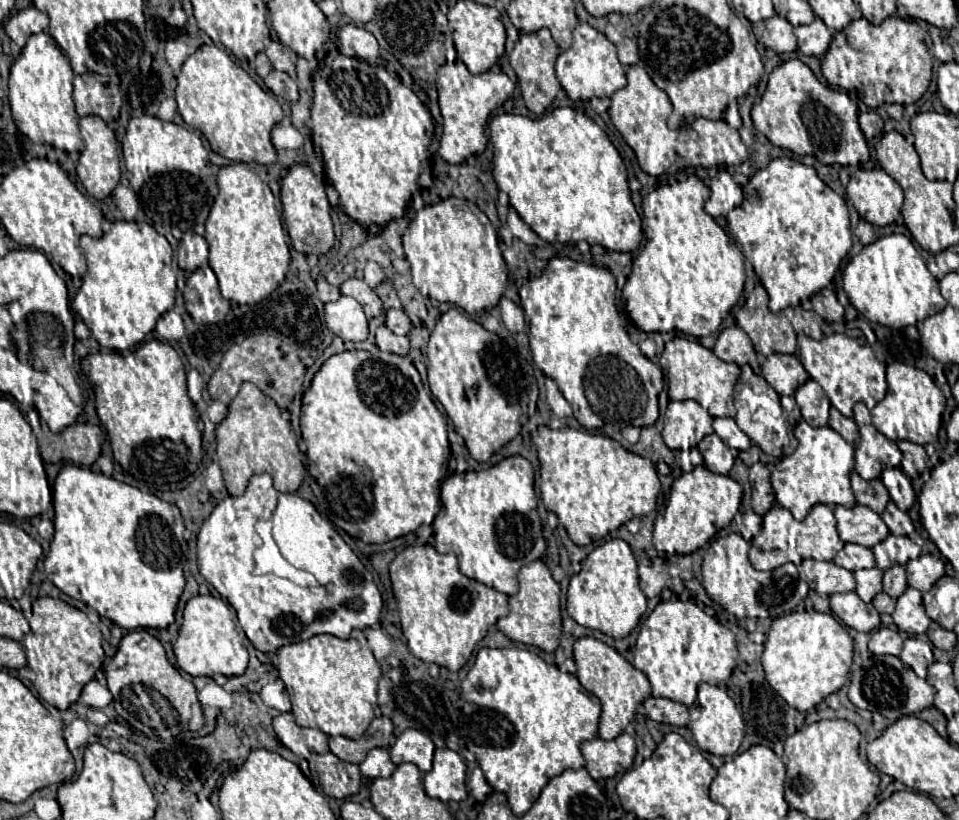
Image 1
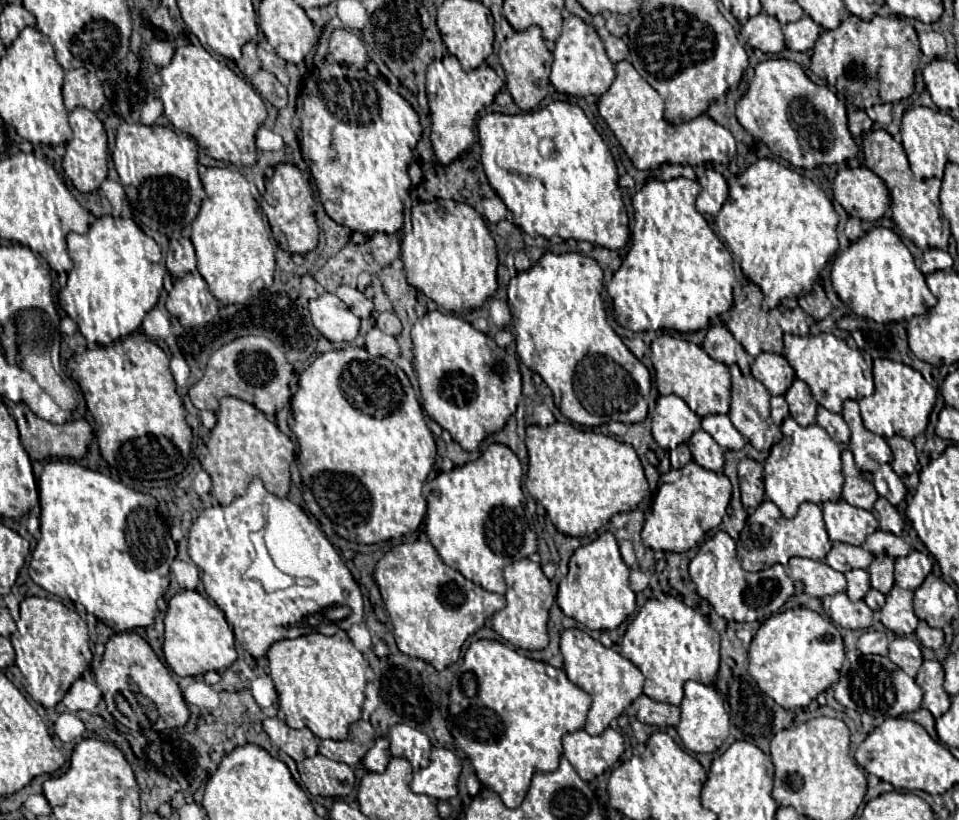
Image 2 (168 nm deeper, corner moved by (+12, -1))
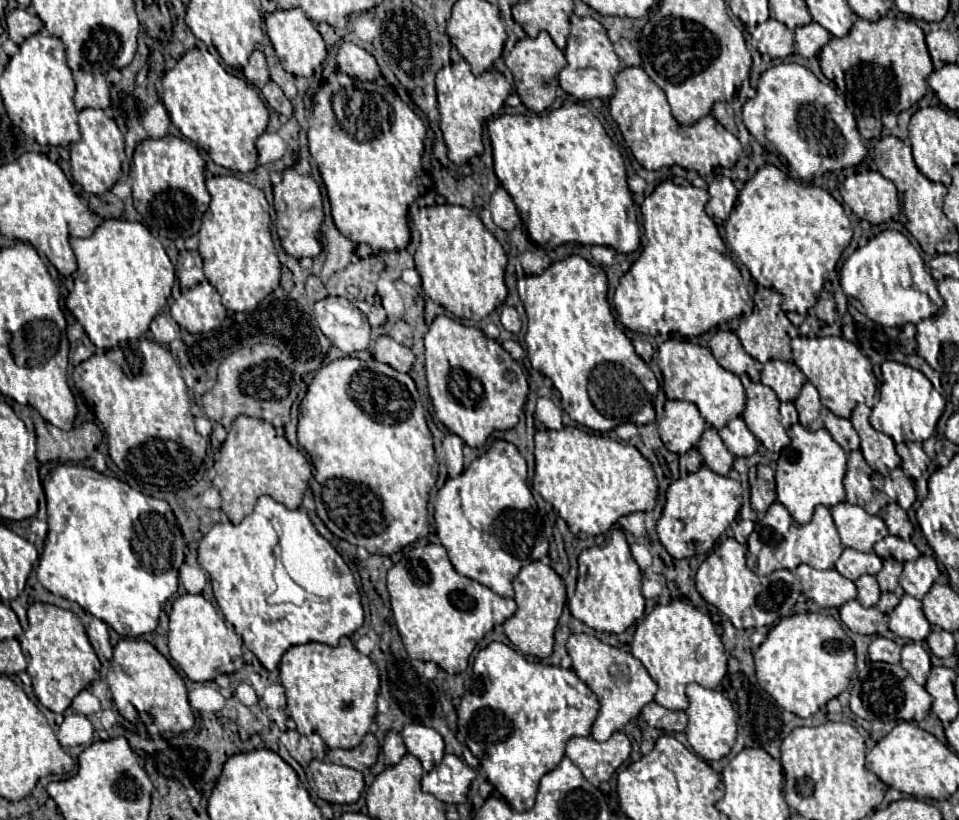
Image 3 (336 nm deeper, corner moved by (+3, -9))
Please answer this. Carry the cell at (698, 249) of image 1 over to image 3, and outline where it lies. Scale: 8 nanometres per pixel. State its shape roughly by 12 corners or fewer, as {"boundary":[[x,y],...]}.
{"boundary":[[660,183],[620,279],[626,329],[689,338],[749,294],[710,195]]}

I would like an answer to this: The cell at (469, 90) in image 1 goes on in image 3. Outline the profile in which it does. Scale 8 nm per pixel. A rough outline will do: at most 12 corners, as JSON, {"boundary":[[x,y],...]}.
{"boundary":[[443,67],[440,129],[456,165],[482,155],[482,129],[512,87],[496,69]]}

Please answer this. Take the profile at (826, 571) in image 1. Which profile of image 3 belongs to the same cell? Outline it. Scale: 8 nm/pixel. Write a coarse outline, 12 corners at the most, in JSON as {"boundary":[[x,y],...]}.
{"boundary":[[800,565],[802,593],[820,607],[856,599],[856,585],[836,569]]}

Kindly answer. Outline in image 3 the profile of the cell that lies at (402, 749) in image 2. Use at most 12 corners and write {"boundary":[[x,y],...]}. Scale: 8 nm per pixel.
{"boundary":[[432,727],[402,729],[408,753],[426,771],[442,761],[444,741]]}

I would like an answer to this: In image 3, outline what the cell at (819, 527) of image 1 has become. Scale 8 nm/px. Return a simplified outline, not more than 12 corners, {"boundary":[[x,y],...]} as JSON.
{"boundary":[[774,501],[748,537],[756,575],[834,569],[844,547],[828,507],[796,523]]}

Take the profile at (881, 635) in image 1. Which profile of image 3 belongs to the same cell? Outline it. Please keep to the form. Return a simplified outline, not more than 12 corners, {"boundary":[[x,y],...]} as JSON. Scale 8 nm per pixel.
{"boundary":[[886,637],[870,643],[870,661],[900,663],[900,645]]}

